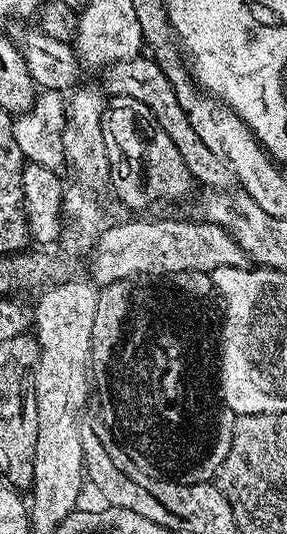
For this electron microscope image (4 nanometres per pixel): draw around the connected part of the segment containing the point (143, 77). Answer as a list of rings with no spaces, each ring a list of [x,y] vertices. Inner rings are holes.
[[[133,57],[107,64],[105,71],[108,72],[104,75],[105,88],[103,87],[103,90],[109,96],[125,95],[142,101],[142,105],[146,105],[146,109],[150,109],[150,113],[154,113],[158,125],[162,129],[166,129],[166,137],[170,137],[170,141],[174,141],[174,149],[178,149],[182,161],[186,161],[186,169],[199,186],[201,183],[204,189],[231,188],[234,178],[226,163],[213,150],[209,150],[205,142],[198,137],[197,133],[194,133],[193,126],[187,121],[186,113],[182,111],[182,106],[174,95],[170,81],[166,79],[166,75],[164,75],[155,58],[144,58]]]

